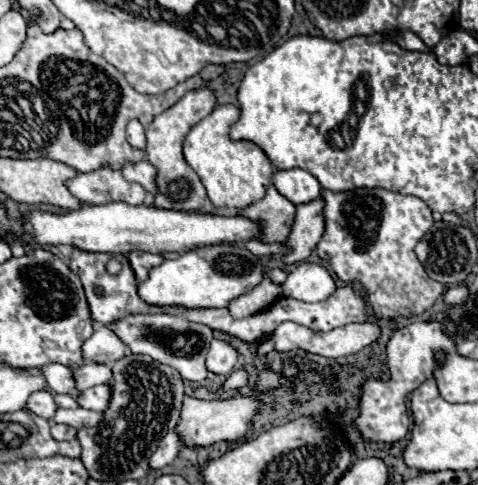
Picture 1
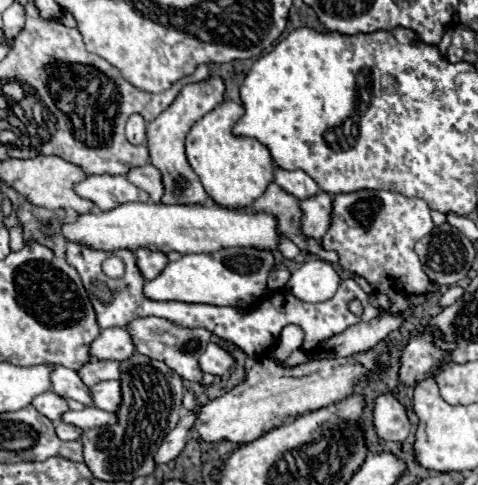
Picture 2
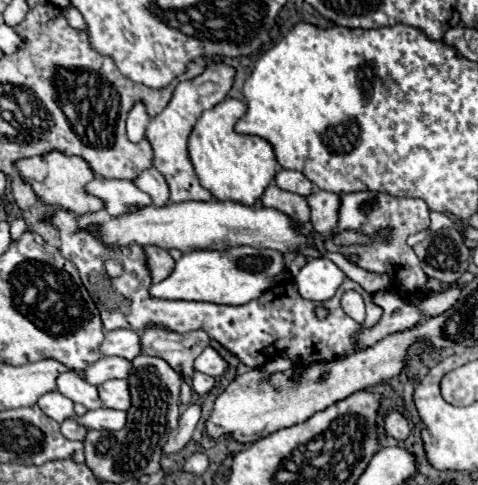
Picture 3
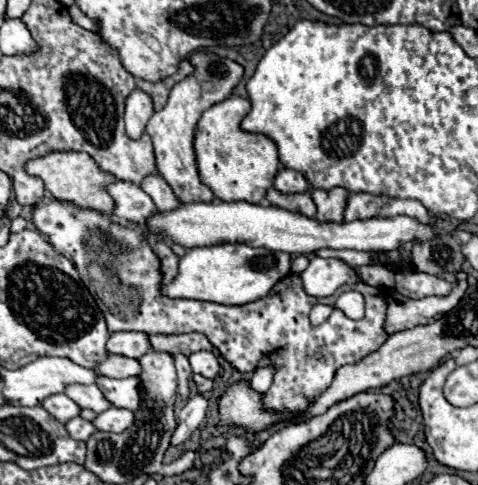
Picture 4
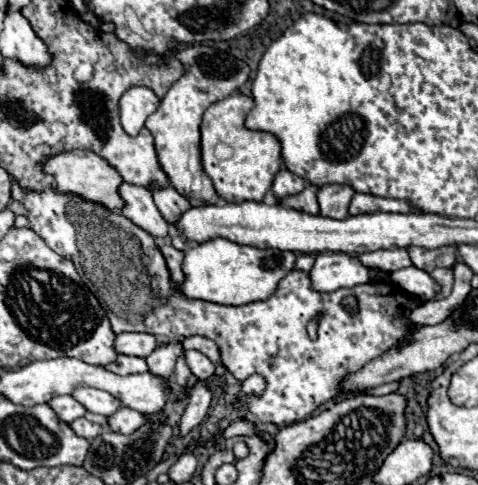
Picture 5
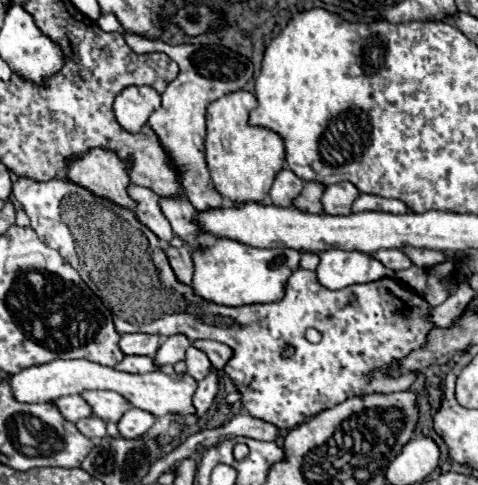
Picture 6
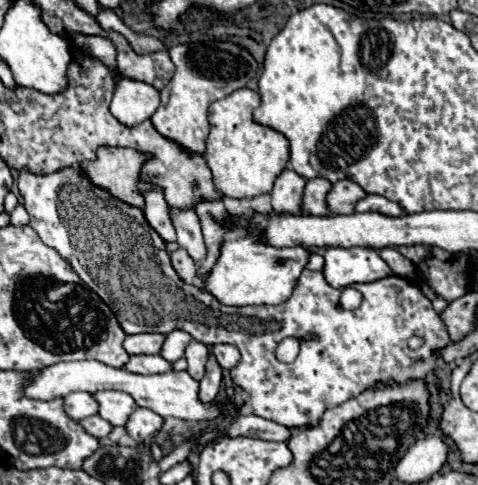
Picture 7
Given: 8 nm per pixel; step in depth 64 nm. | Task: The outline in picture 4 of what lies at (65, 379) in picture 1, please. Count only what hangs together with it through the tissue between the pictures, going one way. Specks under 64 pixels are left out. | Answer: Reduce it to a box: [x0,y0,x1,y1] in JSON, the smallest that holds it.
[64,384,110,412]

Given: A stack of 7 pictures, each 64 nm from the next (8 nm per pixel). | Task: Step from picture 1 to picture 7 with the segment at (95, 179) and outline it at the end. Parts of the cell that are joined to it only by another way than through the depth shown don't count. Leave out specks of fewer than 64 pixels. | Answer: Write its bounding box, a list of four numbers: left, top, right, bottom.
[142,190,176,242]

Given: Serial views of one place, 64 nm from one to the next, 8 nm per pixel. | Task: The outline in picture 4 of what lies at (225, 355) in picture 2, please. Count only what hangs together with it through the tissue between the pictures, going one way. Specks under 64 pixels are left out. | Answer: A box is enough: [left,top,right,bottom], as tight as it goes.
[188,350,222,378]

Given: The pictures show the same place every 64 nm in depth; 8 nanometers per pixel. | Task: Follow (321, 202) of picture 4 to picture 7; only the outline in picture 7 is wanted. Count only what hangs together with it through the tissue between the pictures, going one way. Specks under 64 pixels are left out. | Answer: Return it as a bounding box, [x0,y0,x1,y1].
[326,180,366,214]

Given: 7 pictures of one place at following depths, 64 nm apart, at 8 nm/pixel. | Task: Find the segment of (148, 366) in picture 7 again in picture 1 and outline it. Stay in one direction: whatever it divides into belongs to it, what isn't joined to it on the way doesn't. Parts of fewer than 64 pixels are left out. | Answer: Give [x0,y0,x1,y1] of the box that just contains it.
[74,362,112,390]

